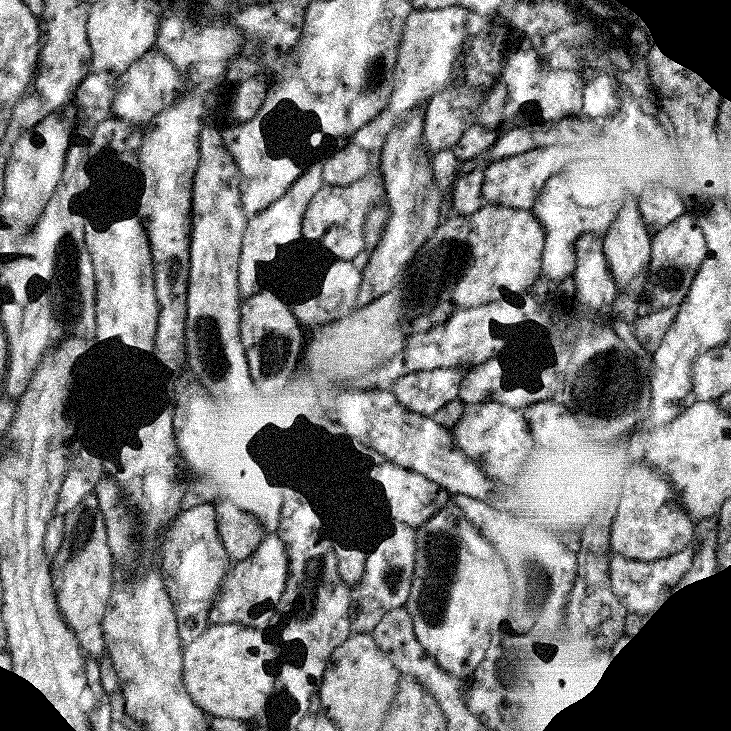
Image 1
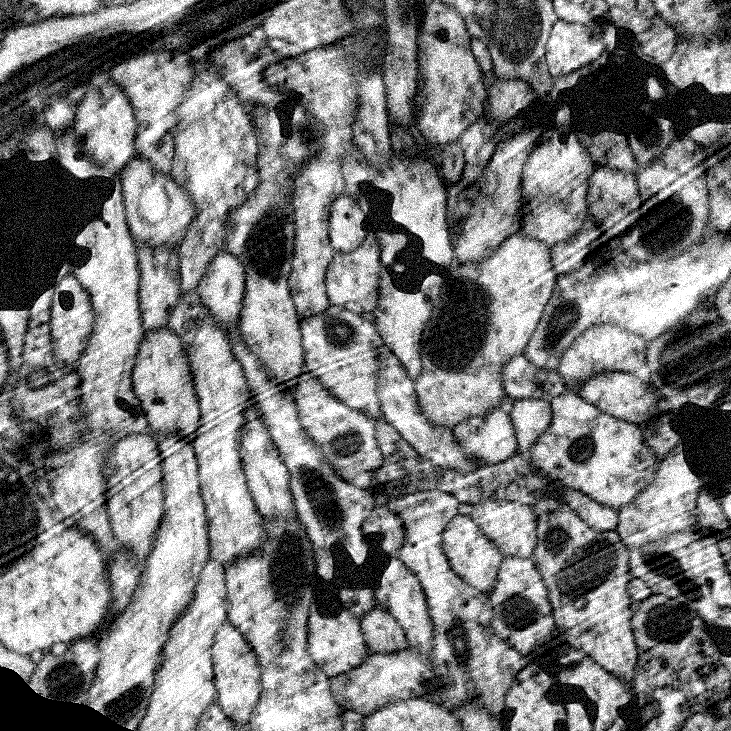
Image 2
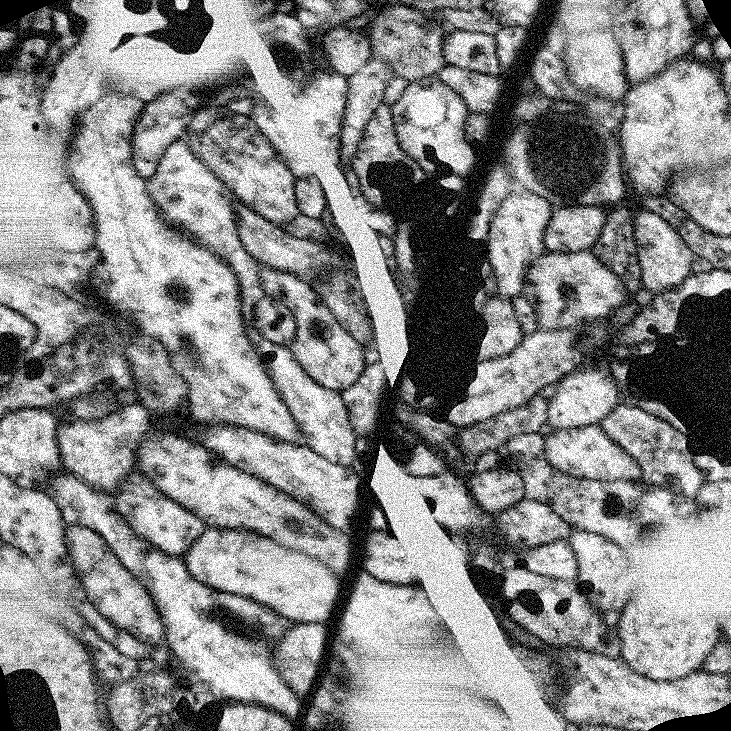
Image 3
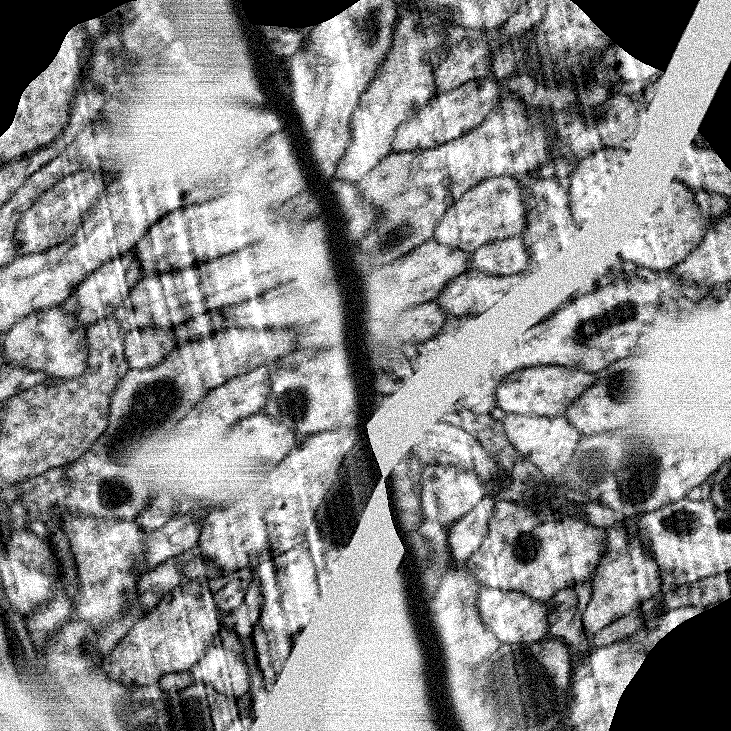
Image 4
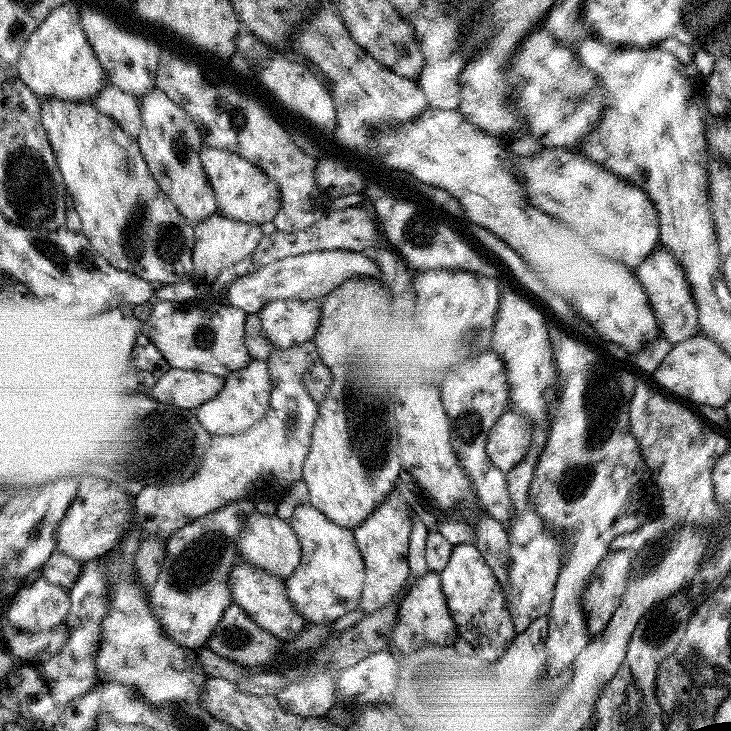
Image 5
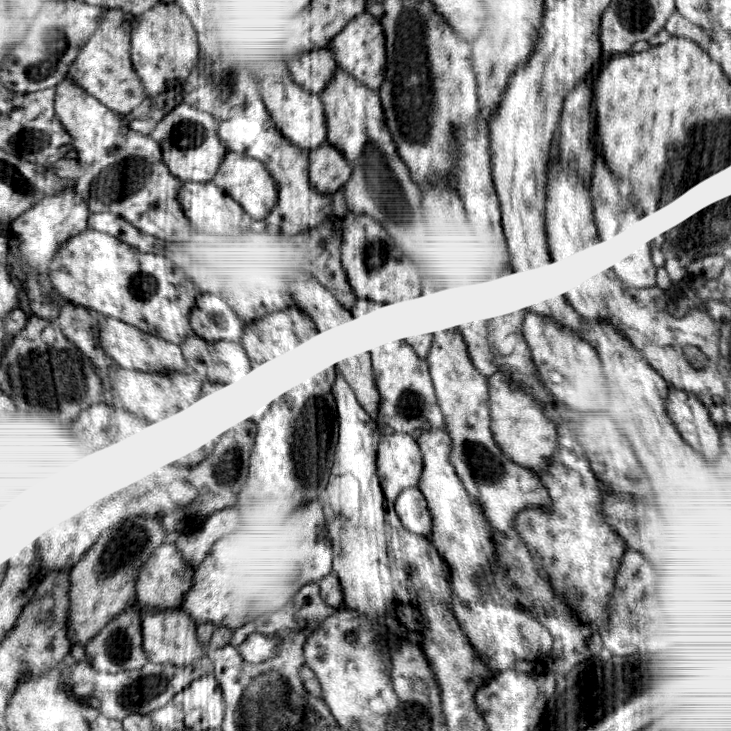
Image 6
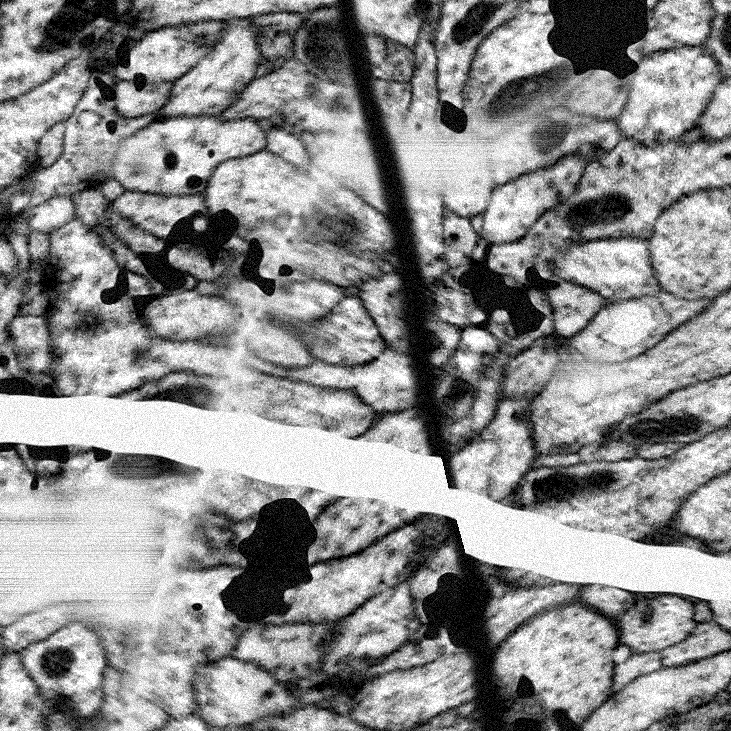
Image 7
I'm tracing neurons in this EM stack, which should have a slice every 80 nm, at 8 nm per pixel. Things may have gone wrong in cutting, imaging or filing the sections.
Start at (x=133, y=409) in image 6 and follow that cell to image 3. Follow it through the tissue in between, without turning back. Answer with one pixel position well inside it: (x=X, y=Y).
(x=515, y=241)

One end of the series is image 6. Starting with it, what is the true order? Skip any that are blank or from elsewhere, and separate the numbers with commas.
6, 2, 4, 5, 3, 1, 7

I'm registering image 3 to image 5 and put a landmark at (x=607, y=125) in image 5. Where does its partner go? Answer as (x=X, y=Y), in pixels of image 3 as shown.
(x=253, y=637)

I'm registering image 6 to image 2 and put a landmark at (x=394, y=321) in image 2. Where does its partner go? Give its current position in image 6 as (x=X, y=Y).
(x=360, y=436)

